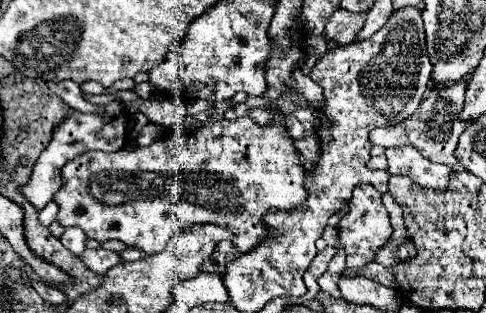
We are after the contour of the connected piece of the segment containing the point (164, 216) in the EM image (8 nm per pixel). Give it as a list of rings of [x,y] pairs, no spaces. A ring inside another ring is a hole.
[[[267,107],[267,111],[273,115],[267,125],[259,125],[249,115],[243,115],[235,121],[219,121],[195,131],[181,131],[149,147],[137,147],[133,151],[121,149],[115,153],[87,151],[67,161],[61,171],[63,187],[55,193],[55,203],[59,205],[57,221],[63,227],[81,227],[89,239],[97,239],[99,243],[119,239],[151,255],[163,249],[169,237],[179,229],[187,229],[193,223],[213,223],[213,217],[217,217],[219,225],[235,231],[235,239],[219,243],[215,253],[203,261],[203,271],[225,273],[227,263],[249,253],[269,237],[271,229],[263,223],[267,213],[293,211],[303,205],[309,195],[305,189],[305,167],[299,159],[301,153],[287,133],[285,113],[275,107]]]

